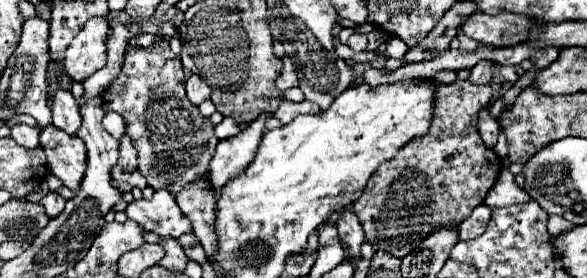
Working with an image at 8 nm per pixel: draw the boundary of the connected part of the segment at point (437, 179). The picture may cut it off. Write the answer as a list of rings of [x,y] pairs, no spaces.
[[[459,79],[451,85],[437,85],[429,133],[413,139],[391,161],[383,163],[353,205],[369,245],[377,245],[385,253],[403,259],[419,247],[423,237],[429,237],[435,229],[461,225],[485,201],[501,171],[499,157],[483,145],[477,131],[479,109],[491,97],[491,85],[473,85]]]

